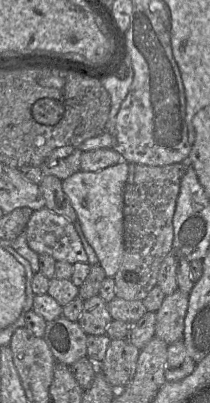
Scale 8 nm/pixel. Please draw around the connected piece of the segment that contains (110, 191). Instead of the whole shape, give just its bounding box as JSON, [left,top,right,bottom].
[62,161,129,277]

